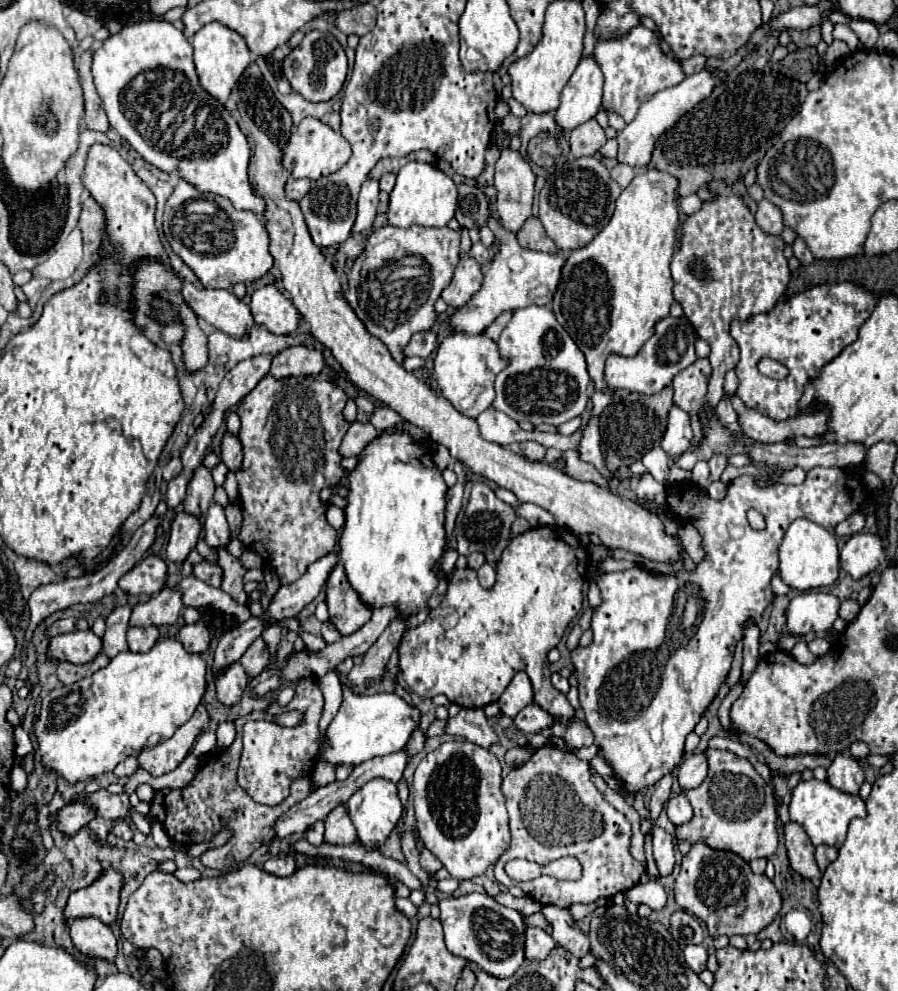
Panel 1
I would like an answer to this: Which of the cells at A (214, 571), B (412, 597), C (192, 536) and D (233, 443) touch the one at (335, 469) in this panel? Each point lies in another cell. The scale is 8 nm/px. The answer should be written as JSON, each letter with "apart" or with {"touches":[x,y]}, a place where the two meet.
{"A":"apart","B":{"touches":[338,540]},"C":"apart","D":{"touches":[241,453]}}

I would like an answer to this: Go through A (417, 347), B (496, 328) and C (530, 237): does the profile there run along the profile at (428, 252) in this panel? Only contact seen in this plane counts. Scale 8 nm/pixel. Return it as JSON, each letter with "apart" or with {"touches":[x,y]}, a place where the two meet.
{"A":{"touches":[411,337]},"B":"apart","C":"apart"}

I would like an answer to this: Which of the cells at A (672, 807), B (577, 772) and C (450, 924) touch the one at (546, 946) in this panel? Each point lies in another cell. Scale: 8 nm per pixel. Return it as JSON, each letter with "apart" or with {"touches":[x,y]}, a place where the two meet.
{"A":"apart","B":"apart","C":{"touches":[524,944]}}

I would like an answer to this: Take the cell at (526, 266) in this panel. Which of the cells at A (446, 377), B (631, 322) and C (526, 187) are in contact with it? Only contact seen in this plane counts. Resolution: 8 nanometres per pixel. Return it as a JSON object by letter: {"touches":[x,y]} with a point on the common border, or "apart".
{"A":{"touches":[466,333]},"B":{"touches":[559,279]},"C":{"touches":[503,227]}}

